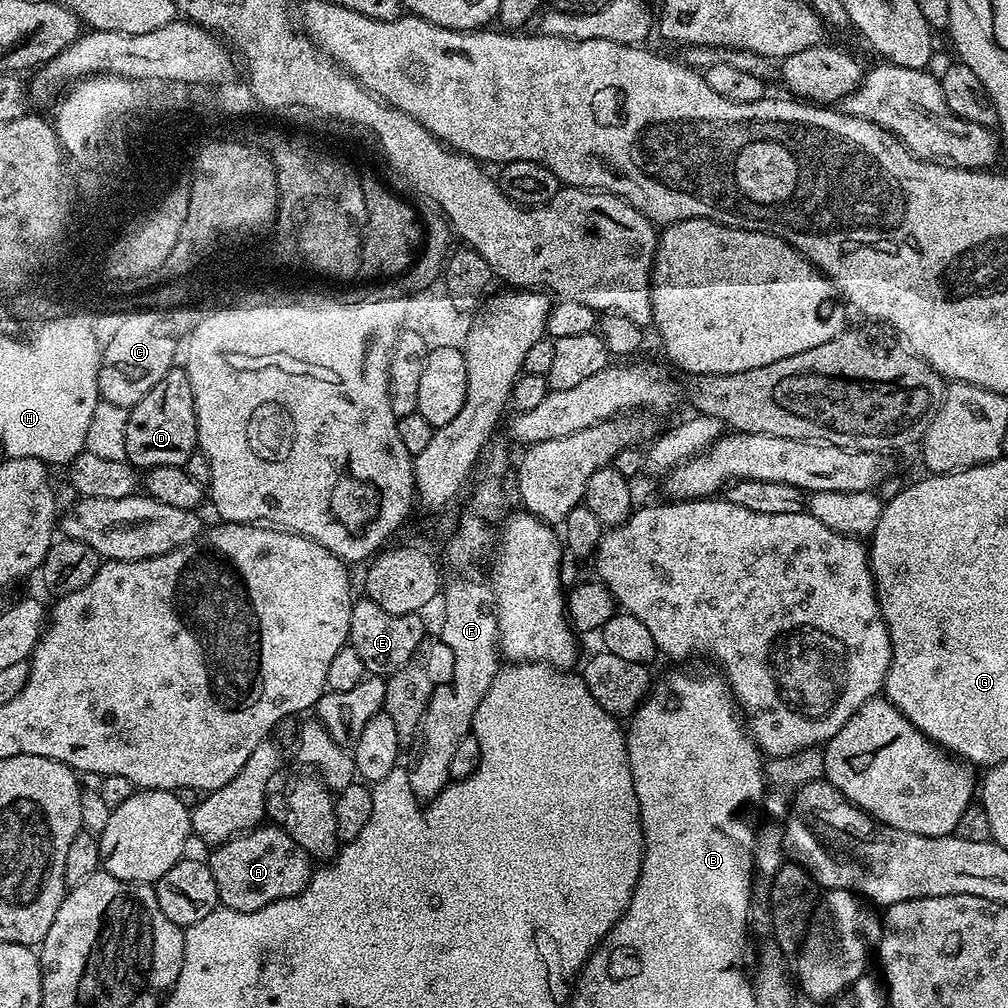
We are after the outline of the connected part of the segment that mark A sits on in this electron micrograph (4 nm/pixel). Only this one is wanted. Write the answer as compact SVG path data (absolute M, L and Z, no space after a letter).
M257 826L211 849L208 869L214 874L220 904L239 912L257 912L282 898L297 896L310 882L314 861L283 827Z

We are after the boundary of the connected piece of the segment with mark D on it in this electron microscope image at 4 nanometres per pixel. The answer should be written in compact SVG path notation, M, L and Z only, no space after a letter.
M174 366L162 378L162 382L158 382L158 386L154 386L154 390L142 398L142 402L130 409L126 426L126 460L137 470L158 466L183 468L197 448L196 411L190 378L183 367Z

